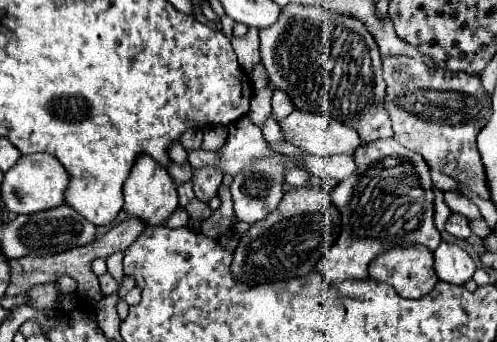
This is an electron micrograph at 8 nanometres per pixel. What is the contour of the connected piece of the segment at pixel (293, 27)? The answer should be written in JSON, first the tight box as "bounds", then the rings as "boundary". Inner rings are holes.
{"bounds":[259,4,391,146],"boundary":[[[287,4],[279,20],[259,30],[261,62],[271,86],[289,94],[297,110],[333,112],[349,116],[349,124],[361,136],[361,146],[391,138],[391,120],[385,112],[385,80],[377,42],[365,24],[353,16],[327,12],[319,6]]]}

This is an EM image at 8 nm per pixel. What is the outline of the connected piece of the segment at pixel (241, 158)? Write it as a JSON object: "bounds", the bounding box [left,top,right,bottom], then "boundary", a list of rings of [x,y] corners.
{"bounds":[187,116,277,176],"boundary":[[[243,116],[241,120],[235,120],[233,124],[229,124],[227,132],[229,132],[229,138],[221,152],[207,152],[203,148],[187,150],[189,166],[201,168],[201,166],[213,164],[213,166],[219,166],[223,174],[229,172],[231,176],[235,176],[245,166],[249,166],[253,158],[277,154],[267,146],[267,142],[261,136],[261,130],[251,122],[249,116]]]}

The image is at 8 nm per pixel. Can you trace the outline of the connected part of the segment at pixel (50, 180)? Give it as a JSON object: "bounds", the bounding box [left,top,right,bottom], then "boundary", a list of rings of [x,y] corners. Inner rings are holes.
{"bounds":[1,154,69,214],"boundary":[[[29,154],[21,156],[17,164],[5,172],[1,182],[1,200],[9,212],[35,214],[63,204],[63,192],[69,186],[67,170],[51,154]]]}

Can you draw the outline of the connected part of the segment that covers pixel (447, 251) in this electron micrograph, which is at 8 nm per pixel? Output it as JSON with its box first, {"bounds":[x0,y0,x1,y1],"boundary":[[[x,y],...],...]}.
{"bounds":[435,242,477,286],"boundary":[[[441,242],[435,250],[435,272],[439,280],[463,286],[467,280],[473,278],[477,266],[471,256],[455,244]]]}

